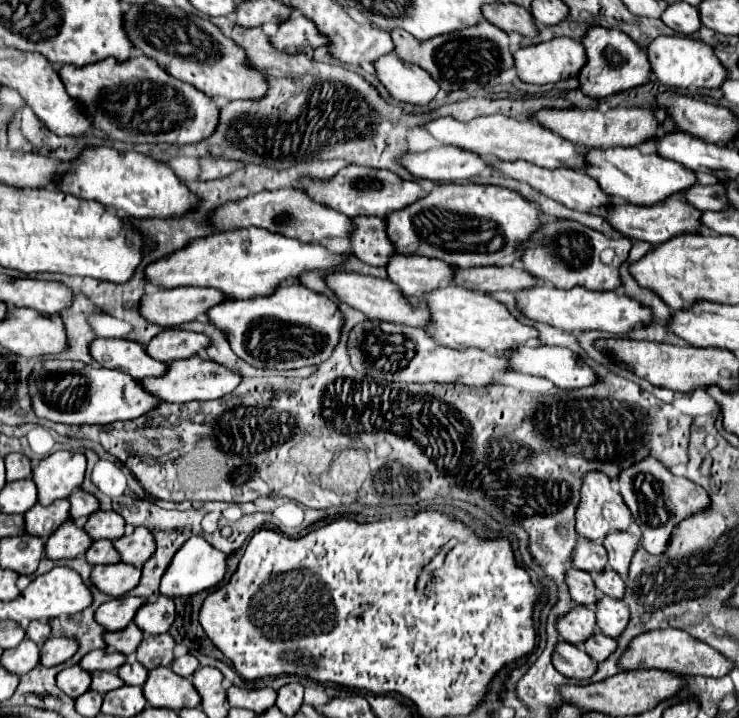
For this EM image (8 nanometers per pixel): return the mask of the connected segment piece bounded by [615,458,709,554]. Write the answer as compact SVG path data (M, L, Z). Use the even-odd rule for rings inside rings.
M645 458L639 460L637 464L631 464L629 468L625 468L625 472L619 472L615 482L617 482L617 490L621 492L625 504L631 510L631 516L635 518L635 522L643 532L643 548L649 554L661 554L667 546L673 526L683 518L709 506L709 496L701 486L693 484L687 478L673 476L655 458Z

